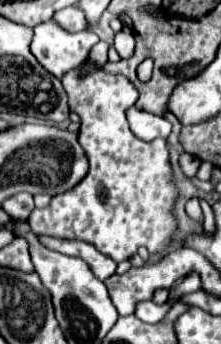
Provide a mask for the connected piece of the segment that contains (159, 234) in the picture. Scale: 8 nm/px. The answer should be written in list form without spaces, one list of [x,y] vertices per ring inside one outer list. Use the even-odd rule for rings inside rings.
[[[100,41],[88,57],[92,65],[90,73],[82,73],[82,67],[78,67],[78,69],[70,69],[60,79],[64,91],[68,93],[70,111],[80,115],[78,141],[88,155],[90,169],[76,187],[72,187],[70,191],[62,195],[52,197],[48,207],[34,209],[28,217],[28,223],[32,225],[32,231],[38,235],[86,241],[94,245],[102,255],[120,263],[136,255],[140,247],[146,247],[148,253],[162,253],[170,247],[170,241],[174,239],[174,233],[178,227],[178,221],[172,215],[172,209],[178,201],[178,187],[174,181],[166,139],[142,141],[130,131],[128,121],[126,121],[126,109],[138,101],[138,91],[126,77],[104,73],[102,67],[106,63],[106,53],[108,53],[108,45]]]

